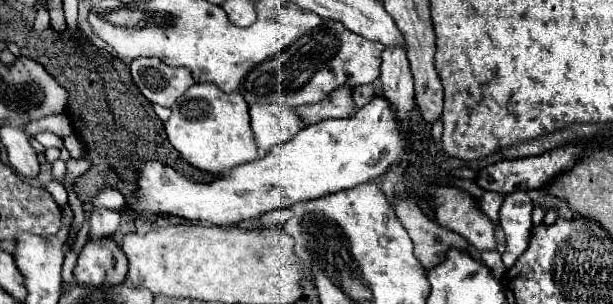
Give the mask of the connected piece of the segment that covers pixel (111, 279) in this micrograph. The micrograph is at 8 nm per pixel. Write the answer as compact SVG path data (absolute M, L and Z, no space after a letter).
M111 238L85 244L75 266L75 280L81 286L89 288L119 286L125 282L125 276L127 258L121 254L121 248Z

